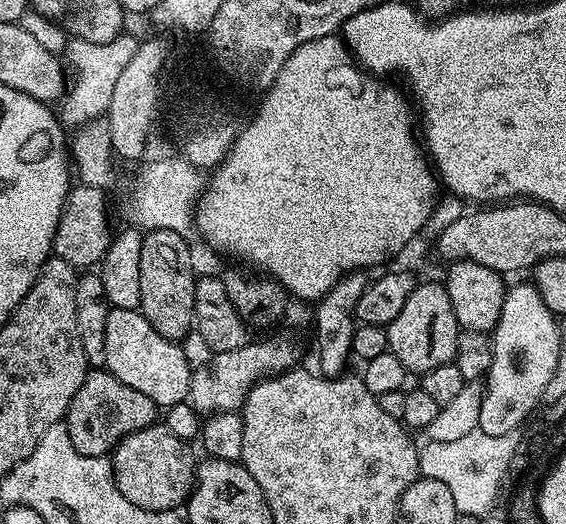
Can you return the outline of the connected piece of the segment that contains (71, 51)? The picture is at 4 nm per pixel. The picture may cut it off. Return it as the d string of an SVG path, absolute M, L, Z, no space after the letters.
M122 32L106 44L90 44L81 38L72 38L69 43L66 66L70 71L70 89L59 103L58 117L65 127L77 128L107 115L114 83L118 81L122 68L134 60L138 42L128 32Z

